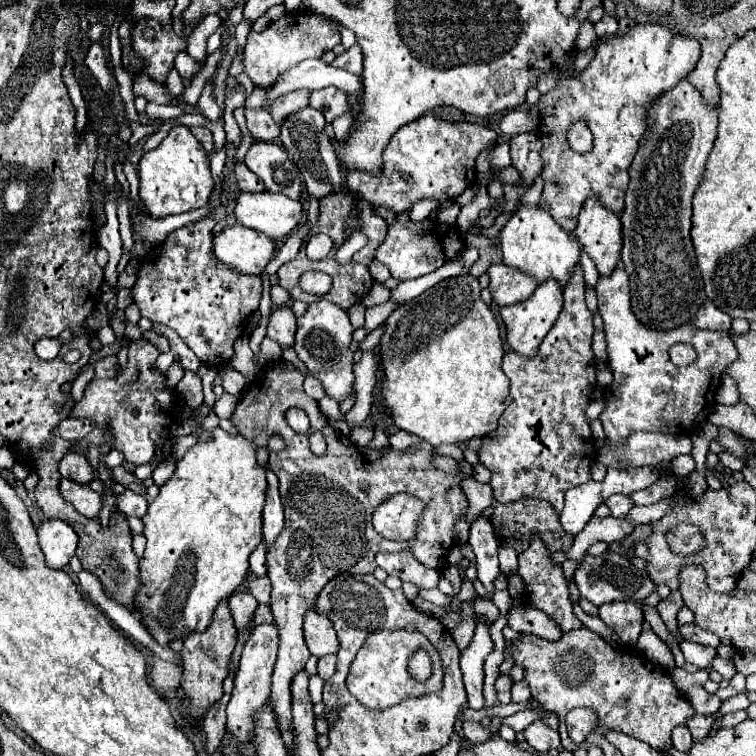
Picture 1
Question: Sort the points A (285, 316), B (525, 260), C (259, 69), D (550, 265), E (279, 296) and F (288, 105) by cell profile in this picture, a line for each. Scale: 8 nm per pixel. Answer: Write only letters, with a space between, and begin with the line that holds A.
A
B D
C
E
F

